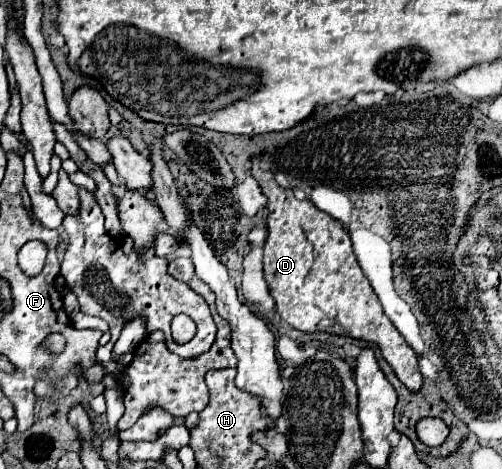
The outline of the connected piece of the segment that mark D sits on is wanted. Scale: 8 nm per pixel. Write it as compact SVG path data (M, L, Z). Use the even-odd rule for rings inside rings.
M253 159L251 175L267 197L269 235L263 249L263 271L279 317L305 333L327 331L373 341L379 345L383 359L393 367L397 377L411 391L419 389L423 377L417 357L405 337L383 313L379 297L365 273L361 273L343 225L319 211L313 203L299 201L291 189L283 189L271 171L259 167L259 159Z

